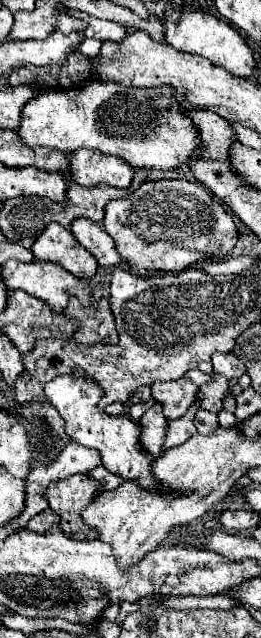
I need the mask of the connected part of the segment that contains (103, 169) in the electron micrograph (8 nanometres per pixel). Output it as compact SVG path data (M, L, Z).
M78 149L72 153L70 161L72 179L78 185L94 187L94 185L110 185L124 189L130 185L134 169L114 155L102 155L90 149Z

